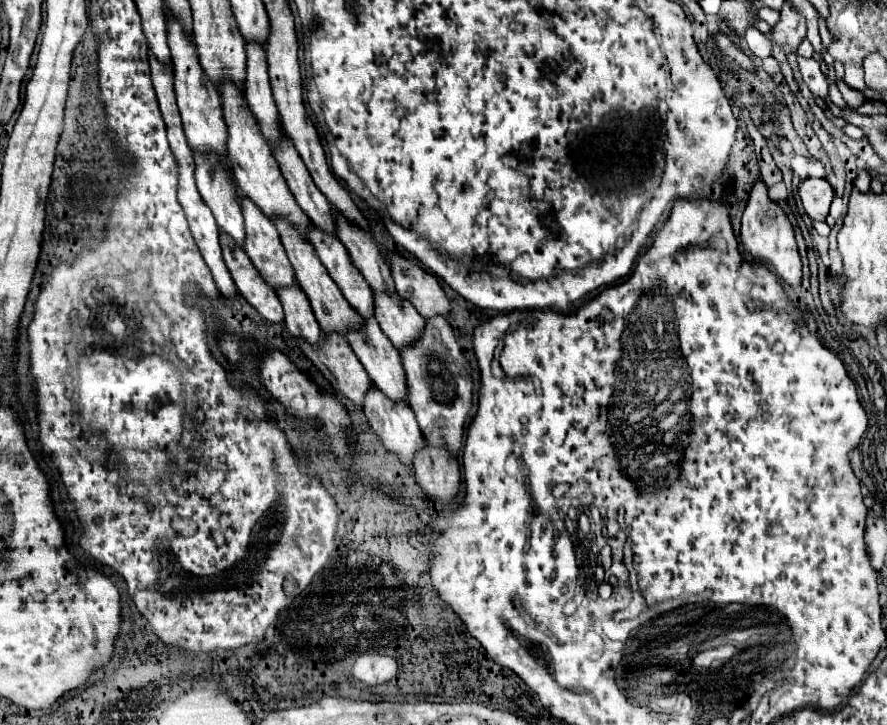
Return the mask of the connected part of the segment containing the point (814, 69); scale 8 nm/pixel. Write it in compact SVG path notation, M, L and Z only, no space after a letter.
M798 55L798 67L800 67L802 79L808 85L808 89L812 91L812 95L824 99L828 95L828 81L822 75L820 65L814 59L806 59L806 57L800 57Z

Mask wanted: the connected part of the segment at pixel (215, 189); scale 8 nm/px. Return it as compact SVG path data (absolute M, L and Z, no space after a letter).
M194 153L194 159L196 159L196 185L204 203L214 213L220 231L224 231L242 247L246 239L244 217L230 177L226 175L226 171L220 169L214 157L202 157L200 153Z

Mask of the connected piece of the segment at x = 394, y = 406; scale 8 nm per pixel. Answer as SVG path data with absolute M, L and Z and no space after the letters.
M372 389L364 399L364 413L368 417L370 429L380 437L384 449L388 453L392 453L394 457L398 457L398 461L402 465L406 465L406 469L410 469L414 457L424 447L424 437L422 437L422 431L418 429L418 423L416 423L412 409L406 403L394 403L384 393L380 393L378 389Z

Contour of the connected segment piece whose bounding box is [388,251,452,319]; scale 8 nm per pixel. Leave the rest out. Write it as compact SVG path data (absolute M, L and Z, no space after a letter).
M396 251L388 255L388 263L392 269L392 279L396 283L398 295L410 301L422 317L430 319L436 315L450 315L450 299L446 297L438 279L432 273L424 271L414 261L402 257Z

